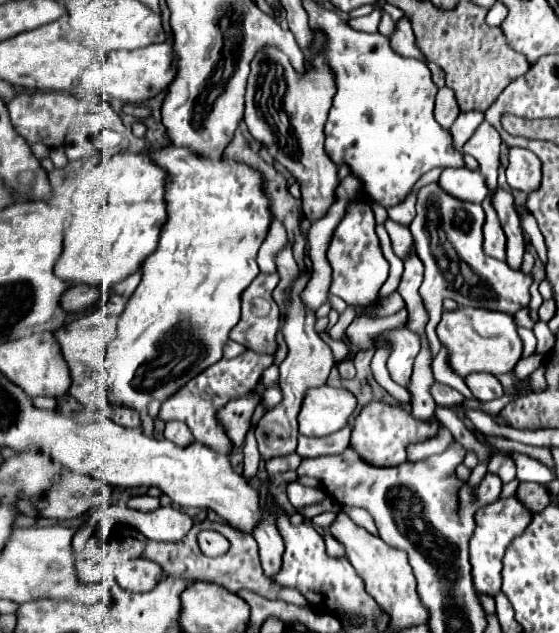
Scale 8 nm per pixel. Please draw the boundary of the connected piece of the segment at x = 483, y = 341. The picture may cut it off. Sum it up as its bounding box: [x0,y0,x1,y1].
[437,307,523,377]

